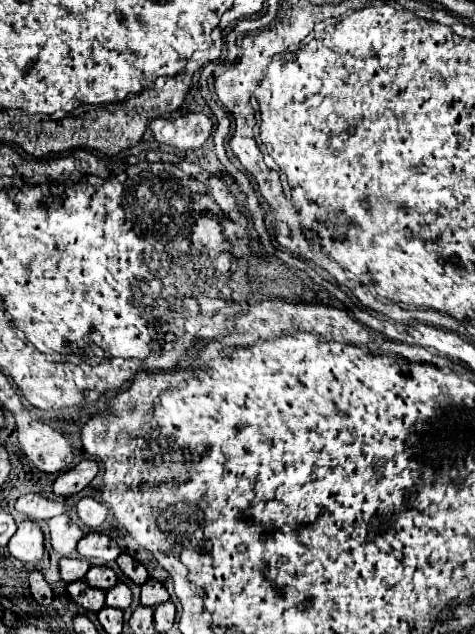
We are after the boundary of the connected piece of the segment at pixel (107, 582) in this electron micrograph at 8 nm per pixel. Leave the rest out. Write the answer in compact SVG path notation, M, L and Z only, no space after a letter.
M96 565L96 567L90 567L90 571L86 573L86 583L92 585L92 587L108 591L110 587L114 587L118 583L118 577L110 567Z

